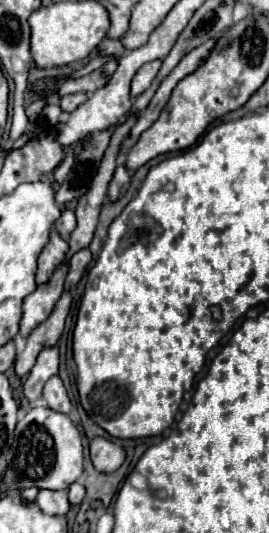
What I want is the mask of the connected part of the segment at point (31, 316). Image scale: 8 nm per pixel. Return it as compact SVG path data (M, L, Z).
M68 263L60 265L56 269L54 277L46 285L40 285L34 293L30 293L24 299L22 319L20 319L20 335L22 337L28 337L40 323L44 323L50 317L56 301L60 299L60 295L64 291L66 273L68 273Z

